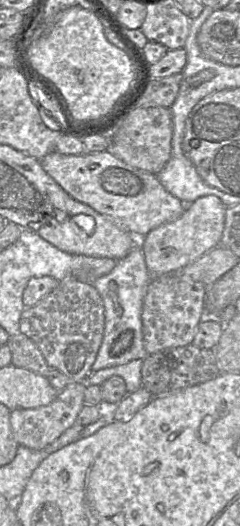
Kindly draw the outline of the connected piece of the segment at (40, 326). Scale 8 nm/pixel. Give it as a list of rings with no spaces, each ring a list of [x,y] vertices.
[[[66,278],[47,296],[32,307],[25,307],[20,318],[20,332],[30,338],[40,349],[50,368],[55,368],[69,378],[70,382],[86,382],[92,373],[92,365],[100,349],[105,326],[102,297],[91,281]]]

